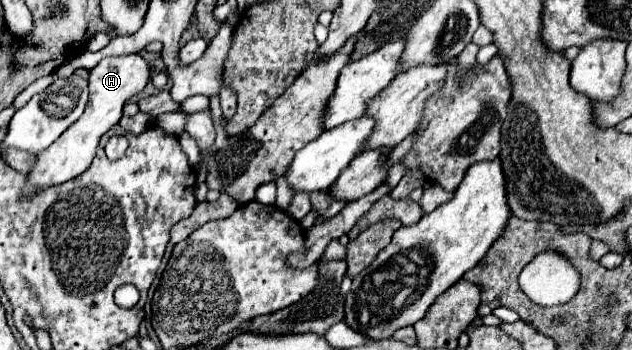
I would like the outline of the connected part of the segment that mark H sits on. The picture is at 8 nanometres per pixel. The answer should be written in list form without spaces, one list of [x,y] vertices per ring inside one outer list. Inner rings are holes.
[[[140,53],[120,55],[120,57],[104,57],[90,71],[90,83],[88,83],[90,99],[88,99],[84,115],[76,123],[72,123],[72,127],[66,129],[46,151],[42,151],[42,155],[38,155],[38,165],[34,165],[34,171],[30,171],[30,175],[28,175],[30,185],[26,187],[26,195],[32,195],[36,189],[64,183],[64,181],[74,179],[80,173],[84,173],[96,155],[100,137],[120,121],[124,103],[130,97],[138,95],[150,79],[152,79],[150,63]]]

